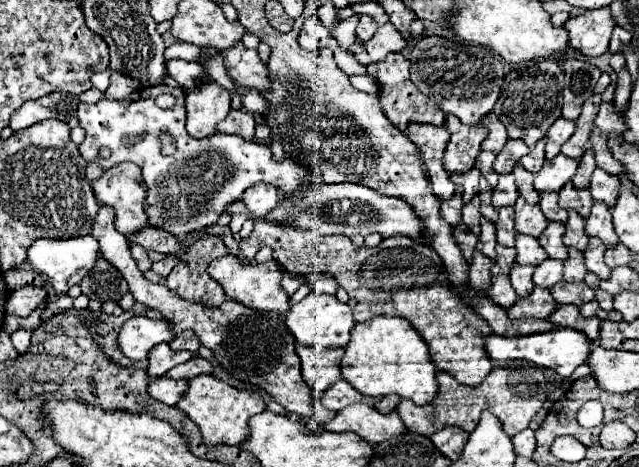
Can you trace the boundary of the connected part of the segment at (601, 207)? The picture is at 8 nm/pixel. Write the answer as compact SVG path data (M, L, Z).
M595 202L593 204L591 214L585 220L585 232L589 236L599 238L609 248L615 248L619 244L617 234L613 230L613 222L611 222L611 210L603 202Z

